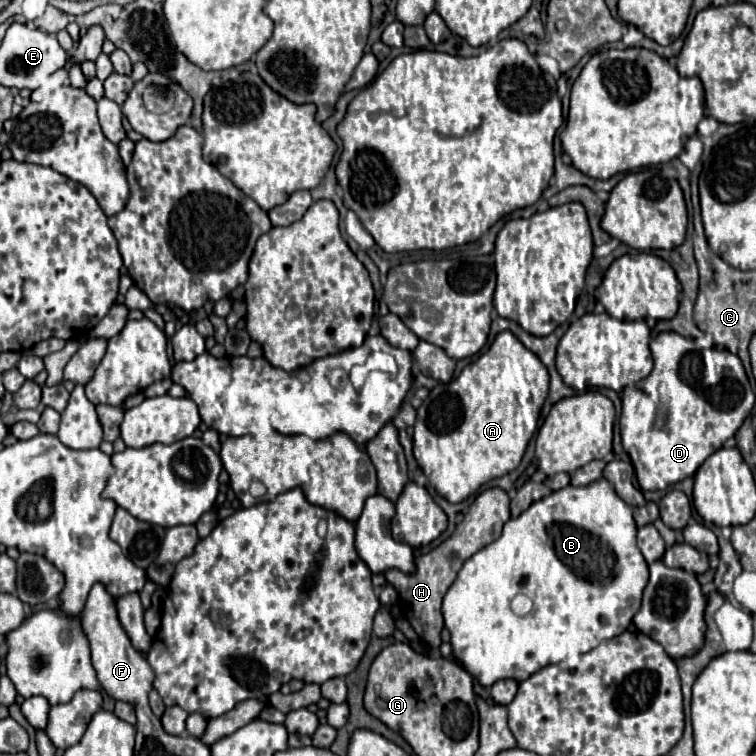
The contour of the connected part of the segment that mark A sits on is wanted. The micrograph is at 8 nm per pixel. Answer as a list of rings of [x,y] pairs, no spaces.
[[[504,330],[458,378],[430,390],[418,408],[412,440],[418,466],[440,496],[462,502],[482,484],[520,464],[548,396],[548,380],[548,370],[538,356]]]

